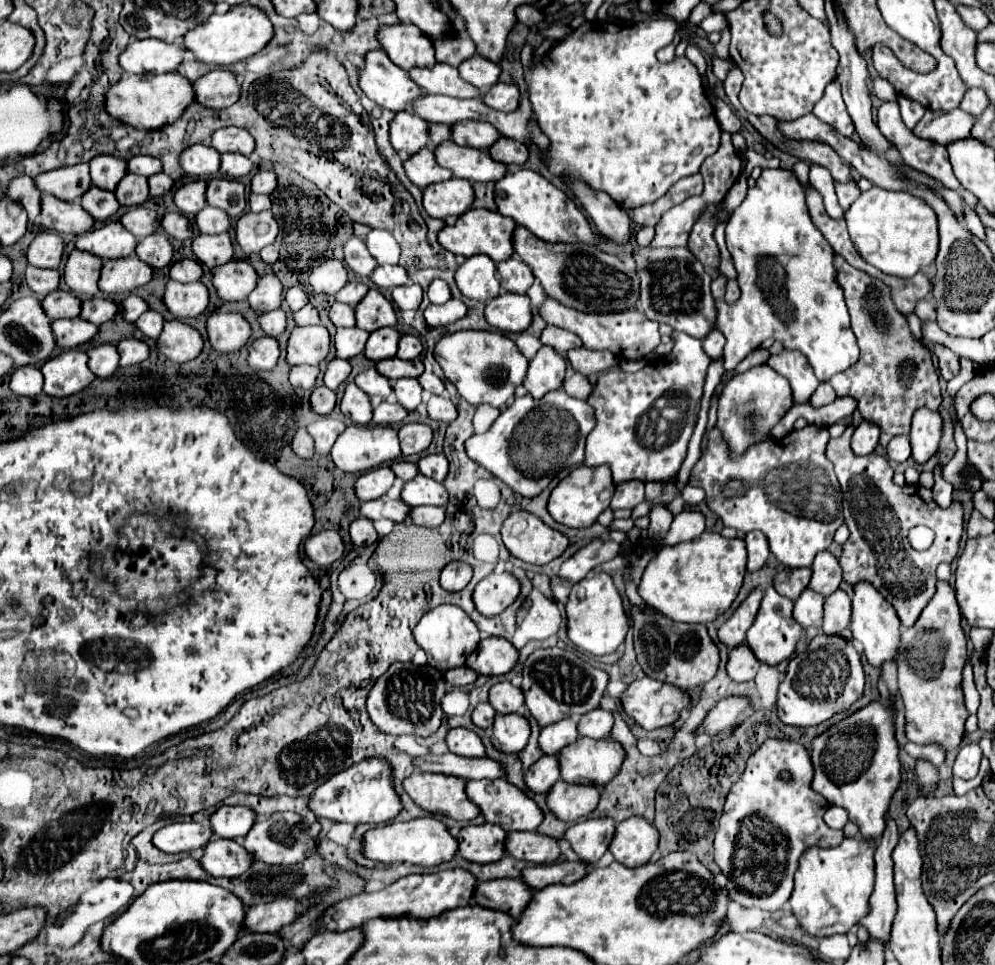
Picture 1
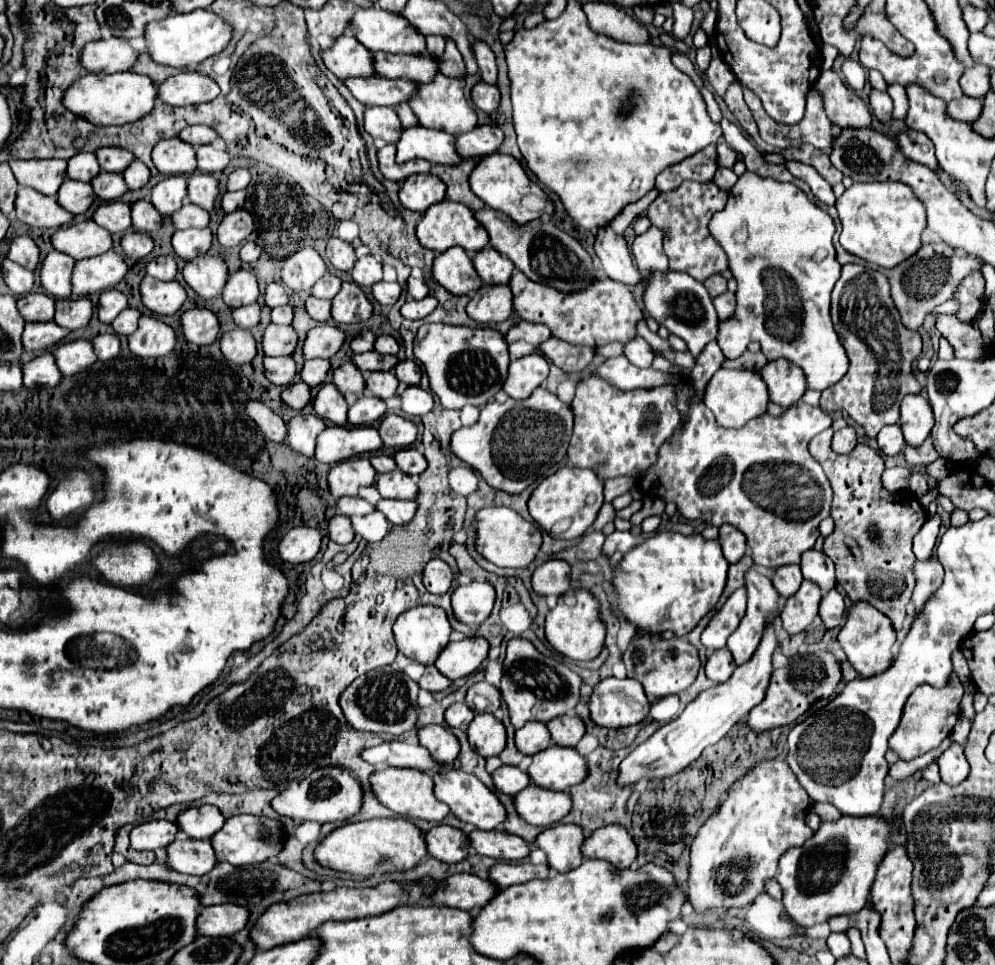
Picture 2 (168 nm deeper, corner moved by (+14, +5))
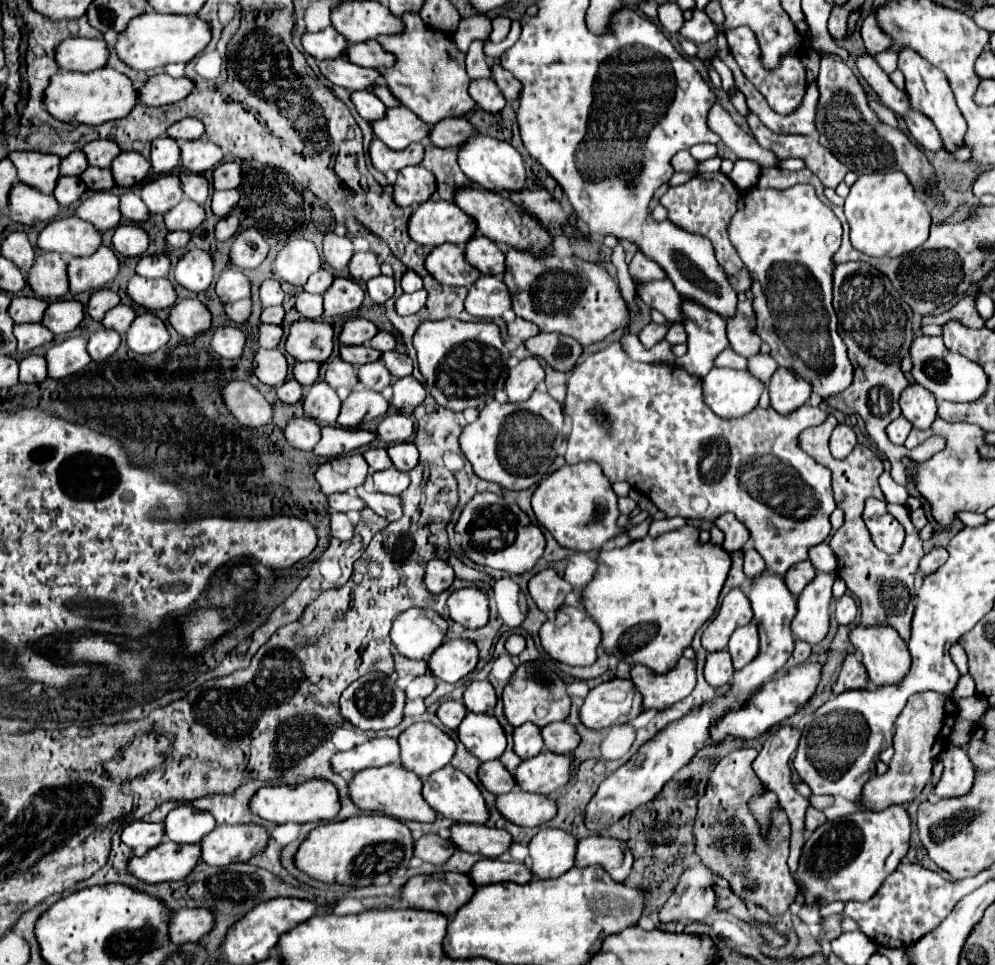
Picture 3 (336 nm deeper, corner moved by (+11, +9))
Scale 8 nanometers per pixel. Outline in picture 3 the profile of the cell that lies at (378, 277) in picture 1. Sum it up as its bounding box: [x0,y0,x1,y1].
[350,252,380,282]

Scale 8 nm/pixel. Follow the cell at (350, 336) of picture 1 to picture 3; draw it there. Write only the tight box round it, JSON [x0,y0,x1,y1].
[286,320,334,362]

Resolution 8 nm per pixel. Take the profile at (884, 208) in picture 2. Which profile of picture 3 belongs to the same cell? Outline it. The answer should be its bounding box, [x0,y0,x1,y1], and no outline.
[844,172,930,256]

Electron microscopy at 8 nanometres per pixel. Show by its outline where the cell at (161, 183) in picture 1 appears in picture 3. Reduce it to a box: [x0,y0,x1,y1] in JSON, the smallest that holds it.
[112,152,150,188]

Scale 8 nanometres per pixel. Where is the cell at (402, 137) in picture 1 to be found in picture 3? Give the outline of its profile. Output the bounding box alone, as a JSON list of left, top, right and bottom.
[352,90,388,122]

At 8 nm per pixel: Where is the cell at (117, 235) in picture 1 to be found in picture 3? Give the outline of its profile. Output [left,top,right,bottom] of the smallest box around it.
[38,216,102,256]

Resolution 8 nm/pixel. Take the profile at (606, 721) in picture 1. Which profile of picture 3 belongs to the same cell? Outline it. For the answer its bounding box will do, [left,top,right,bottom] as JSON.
[542,720,580,754]

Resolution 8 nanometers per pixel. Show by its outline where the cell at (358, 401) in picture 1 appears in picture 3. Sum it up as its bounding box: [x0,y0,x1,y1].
[304,380,342,426]

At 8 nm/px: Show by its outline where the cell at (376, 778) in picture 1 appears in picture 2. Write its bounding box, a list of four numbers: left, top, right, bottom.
[271,768,361,822]

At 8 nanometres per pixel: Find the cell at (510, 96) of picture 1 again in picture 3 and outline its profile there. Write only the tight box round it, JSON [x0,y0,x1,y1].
[470,78,506,112]

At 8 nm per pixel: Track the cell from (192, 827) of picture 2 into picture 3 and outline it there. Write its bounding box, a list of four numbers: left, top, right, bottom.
[164,804,216,844]

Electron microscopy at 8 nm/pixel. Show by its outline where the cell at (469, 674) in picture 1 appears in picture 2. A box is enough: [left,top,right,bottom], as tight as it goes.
[417,666,451,692]

